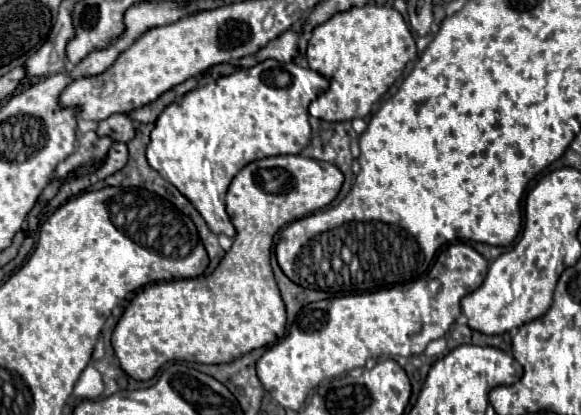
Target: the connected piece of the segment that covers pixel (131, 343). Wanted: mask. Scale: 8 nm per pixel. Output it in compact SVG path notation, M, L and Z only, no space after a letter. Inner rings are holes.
M302 155L266 157L266 159L260 159L260 161L252 161L252 163L248 163L248 165L246 165L246 167L244 167L244 169L232 179L230 189L228 189L228 195L226 195L226 211L228 211L228 215L230 215L230 219L232 219L232 225L236 227L236 239L234 239L234 245L232 245L232 239L230 239L230 237L226 237L226 235L220 235L220 237L218 237L218 239L220 239L220 245L222 245L224 251L228 251L230 247L232 247L232 249L224 255L224 259L220 261L220 265L216 267L214 273L210 273L210 275L200 275L200 277L196 277L196 279L178 279L178 281L162 281L162 283L154 283L154 285L142 289L142 291L132 299L132 303L126 307L126 311L124 311L124 315L120 317L120 321L118 321L116 329L114 329L114 335L112 335L114 353L116 353L116 357L118 357L120 365L122 365L122 369L124 369L130 377L134 377L134 379L138 379L138 381L150 381L150 379L156 375L156 371L158 371L164 363L168 363L168 361L230 363L230 361L238 359L238 357L242 357L242 355L246 355L246 353L250 353L250 351L254 351L254 349L266 347L266 345L276 343L278 339L282 339L282 335L286 333L286 305L284 305L284 301L282 301L282 297L280 297L280 289L278 289L278 283L276 283L274 273L272 273L272 267L270 267L270 251L272 251L274 235L276 235L286 223L292 223L292 221L300 219L302 215L310 215L310 213L314 213L314 211L318 211L318 209L330 205L330 203L336 199L336 195L338 195L342 183L344 183L344 175L342 175L342 171L338 171L338 167L334 167L332 163L316 161L316 159L308 159L308 157L302 157Z

